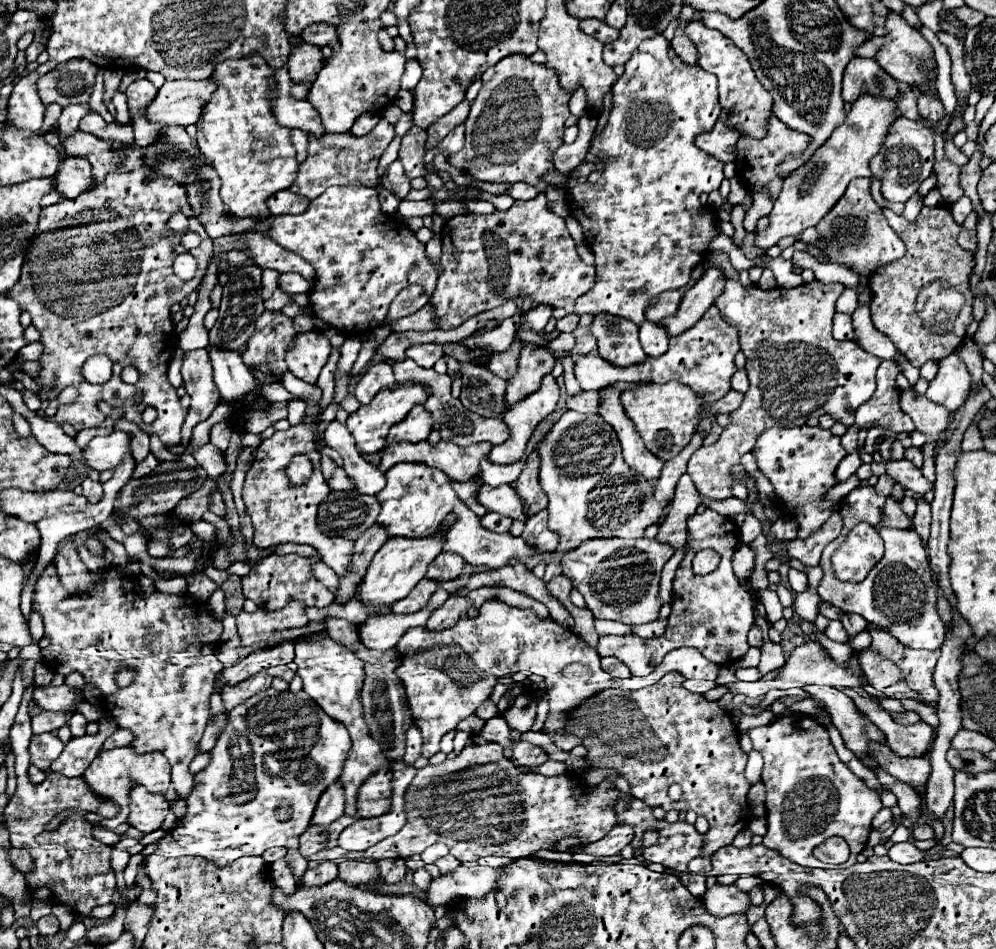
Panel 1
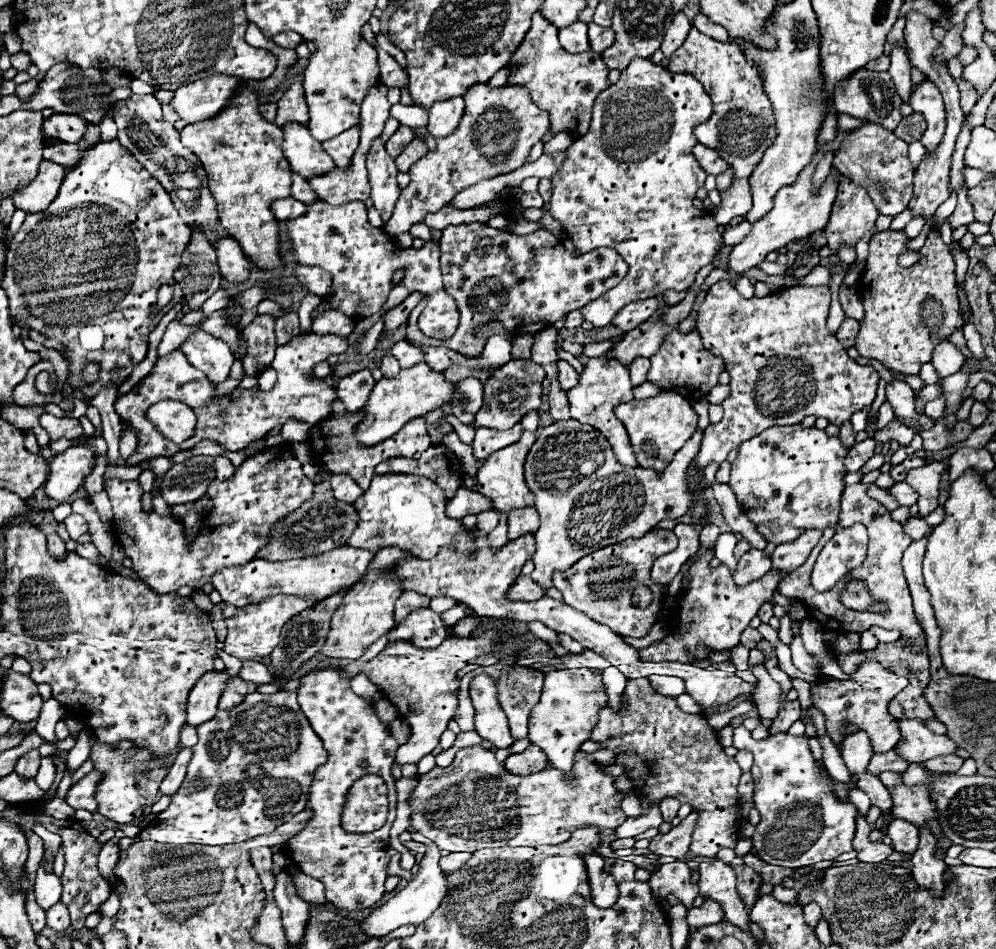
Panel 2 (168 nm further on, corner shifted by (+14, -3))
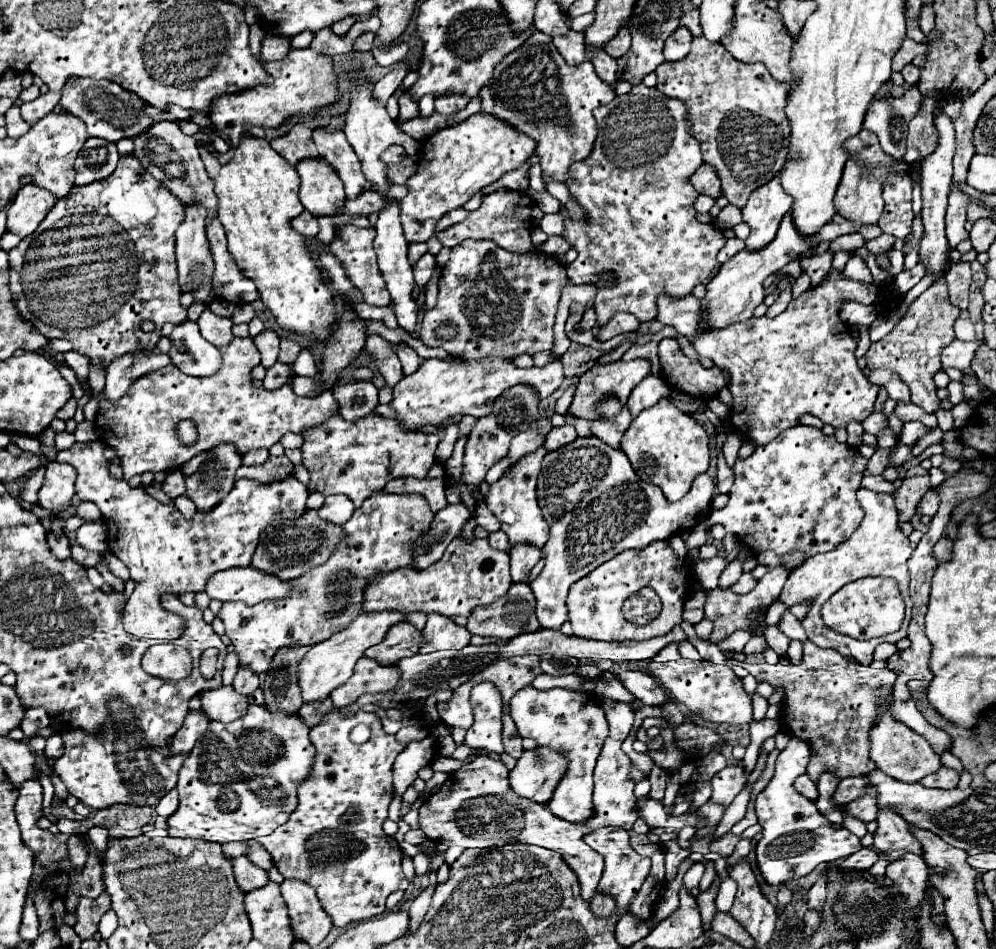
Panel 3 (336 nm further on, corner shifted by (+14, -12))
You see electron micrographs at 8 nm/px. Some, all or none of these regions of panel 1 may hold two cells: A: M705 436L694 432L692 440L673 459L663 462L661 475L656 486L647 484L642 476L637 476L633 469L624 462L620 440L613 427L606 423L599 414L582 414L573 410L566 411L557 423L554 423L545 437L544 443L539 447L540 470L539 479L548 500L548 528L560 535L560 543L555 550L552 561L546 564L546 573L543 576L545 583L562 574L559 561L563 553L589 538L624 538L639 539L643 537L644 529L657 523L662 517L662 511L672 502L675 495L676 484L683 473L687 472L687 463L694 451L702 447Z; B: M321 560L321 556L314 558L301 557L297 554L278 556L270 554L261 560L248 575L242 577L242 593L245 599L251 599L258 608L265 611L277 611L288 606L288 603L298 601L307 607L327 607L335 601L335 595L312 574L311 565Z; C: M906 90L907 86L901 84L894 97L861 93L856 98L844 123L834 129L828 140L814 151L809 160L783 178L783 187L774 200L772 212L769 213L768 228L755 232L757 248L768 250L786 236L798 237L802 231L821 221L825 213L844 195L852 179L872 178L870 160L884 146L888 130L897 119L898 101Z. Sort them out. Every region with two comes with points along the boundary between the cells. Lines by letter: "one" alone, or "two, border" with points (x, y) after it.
A: one
B: one
C: one

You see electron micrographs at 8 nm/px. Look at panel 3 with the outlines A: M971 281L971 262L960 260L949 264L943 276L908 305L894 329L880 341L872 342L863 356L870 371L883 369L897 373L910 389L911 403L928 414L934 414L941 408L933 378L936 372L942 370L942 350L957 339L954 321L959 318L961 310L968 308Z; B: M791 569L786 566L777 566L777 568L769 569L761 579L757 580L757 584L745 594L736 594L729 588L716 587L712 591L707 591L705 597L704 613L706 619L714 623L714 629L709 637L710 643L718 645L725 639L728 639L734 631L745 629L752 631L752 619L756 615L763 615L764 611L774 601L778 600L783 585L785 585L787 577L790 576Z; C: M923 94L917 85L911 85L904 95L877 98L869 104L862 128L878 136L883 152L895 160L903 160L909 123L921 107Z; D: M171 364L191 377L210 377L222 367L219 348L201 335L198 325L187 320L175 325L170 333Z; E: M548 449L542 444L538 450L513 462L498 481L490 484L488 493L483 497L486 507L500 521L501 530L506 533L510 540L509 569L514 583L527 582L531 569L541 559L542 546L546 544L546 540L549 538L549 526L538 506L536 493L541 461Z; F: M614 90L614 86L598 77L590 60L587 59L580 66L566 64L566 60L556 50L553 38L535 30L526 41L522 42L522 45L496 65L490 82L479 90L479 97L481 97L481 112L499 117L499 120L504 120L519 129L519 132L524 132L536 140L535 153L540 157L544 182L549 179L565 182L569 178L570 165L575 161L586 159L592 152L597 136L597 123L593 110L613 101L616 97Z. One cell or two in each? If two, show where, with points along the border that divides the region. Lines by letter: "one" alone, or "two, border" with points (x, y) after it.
A: two, border (942, 276), (946, 283), (949, 300), (960, 310)
B: one
C: one
D: one
E: two, border (511, 546), (517, 543), (530, 543), (540, 548)
F: one

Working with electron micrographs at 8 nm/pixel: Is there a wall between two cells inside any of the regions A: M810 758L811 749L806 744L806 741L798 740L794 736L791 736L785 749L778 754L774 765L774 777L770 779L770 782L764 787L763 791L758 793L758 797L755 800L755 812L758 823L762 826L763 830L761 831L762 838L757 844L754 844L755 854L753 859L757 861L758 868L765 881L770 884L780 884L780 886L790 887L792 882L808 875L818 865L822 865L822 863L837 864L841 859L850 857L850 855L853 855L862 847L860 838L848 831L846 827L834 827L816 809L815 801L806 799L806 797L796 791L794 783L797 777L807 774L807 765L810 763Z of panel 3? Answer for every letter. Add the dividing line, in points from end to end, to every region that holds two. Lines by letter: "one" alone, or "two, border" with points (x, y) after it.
A: one

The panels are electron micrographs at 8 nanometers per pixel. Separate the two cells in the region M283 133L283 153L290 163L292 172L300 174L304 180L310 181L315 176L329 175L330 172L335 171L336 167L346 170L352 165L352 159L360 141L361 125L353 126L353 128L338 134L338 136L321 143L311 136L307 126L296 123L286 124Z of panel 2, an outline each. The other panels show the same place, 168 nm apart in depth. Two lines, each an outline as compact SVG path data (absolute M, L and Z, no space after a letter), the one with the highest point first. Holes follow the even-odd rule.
M286 124L282 144L292 172L310 181L315 176L329 175L335 171L336 163L322 148L322 144L311 136L307 126Z
M361 125L353 126L338 136L321 142L322 148L336 163L336 167L341 170L348 169L352 165L352 159L356 149L358 148L361 136Z

